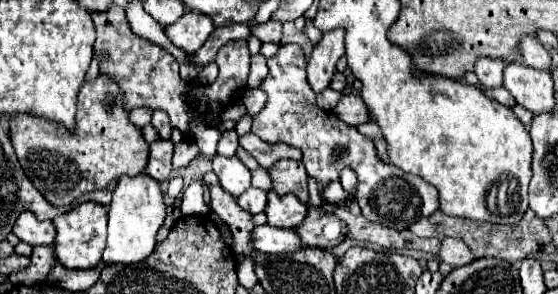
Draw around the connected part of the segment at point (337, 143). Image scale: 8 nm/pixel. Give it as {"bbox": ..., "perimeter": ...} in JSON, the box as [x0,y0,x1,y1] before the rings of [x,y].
{"bbox":[252,44,438,230],"perimeter":[[[300,44],[282,46],[276,56],[268,58],[268,68],[270,74],[260,84],[260,90],[266,92],[268,102],[252,122],[252,132],[256,136],[268,144],[282,142],[300,148],[308,176],[314,178],[320,188],[324,188],[328,180],[340,180],[340,172],[344,168],[354,170],[358,180],[354,198],[364,218],[370,222],[406,230],[414,222],[428,218],[438,210],[436,188],[426,184],[420,176],[400,172],[394,164],[382,162],[376,156],[376,148],[370,138],[362,136],[356,128],[336,120],[332,112],[320,110],[316,106],[316,94],[306,80],[306,56]]]}

